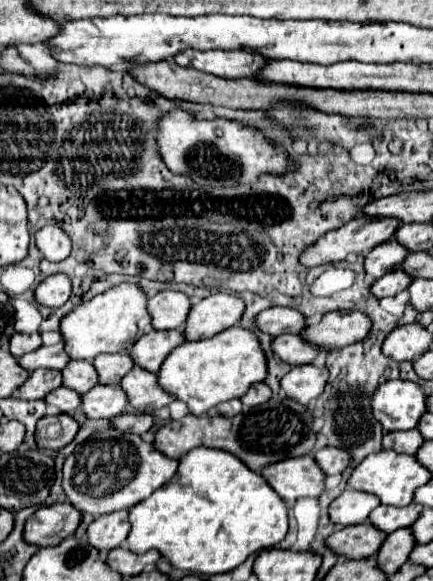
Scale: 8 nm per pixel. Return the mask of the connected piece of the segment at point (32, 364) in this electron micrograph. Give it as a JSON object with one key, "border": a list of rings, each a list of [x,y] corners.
{"border":[[[63,341],[51,347],[39,347],[37,351],[31,351],[23,357],[19,357],[19,365],[27,371],[35,371],[39,367],[43,369],[63,369],[67,365],[69,357],[63,353]]]}

